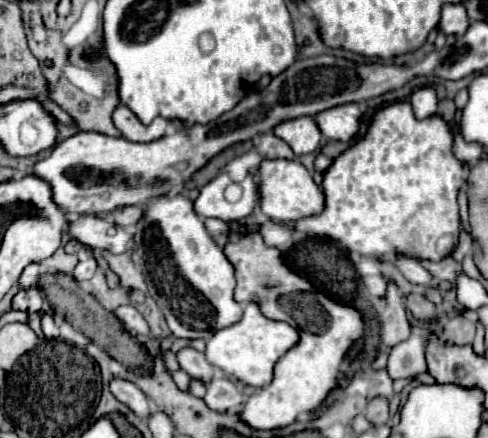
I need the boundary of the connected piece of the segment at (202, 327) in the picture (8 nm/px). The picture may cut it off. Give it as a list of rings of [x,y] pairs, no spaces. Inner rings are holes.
[[[184,194],[158,196],[148,204],[144,216],[134,228],[134,262],[140,264],[148,292],[164,314],[174,338],[210,338],[222,326],[230,326],[242,318],[242,306],[234,300],[234,266],[226,258],[224,250],[210,238],[202,218],[194,212],[192,200]]]

